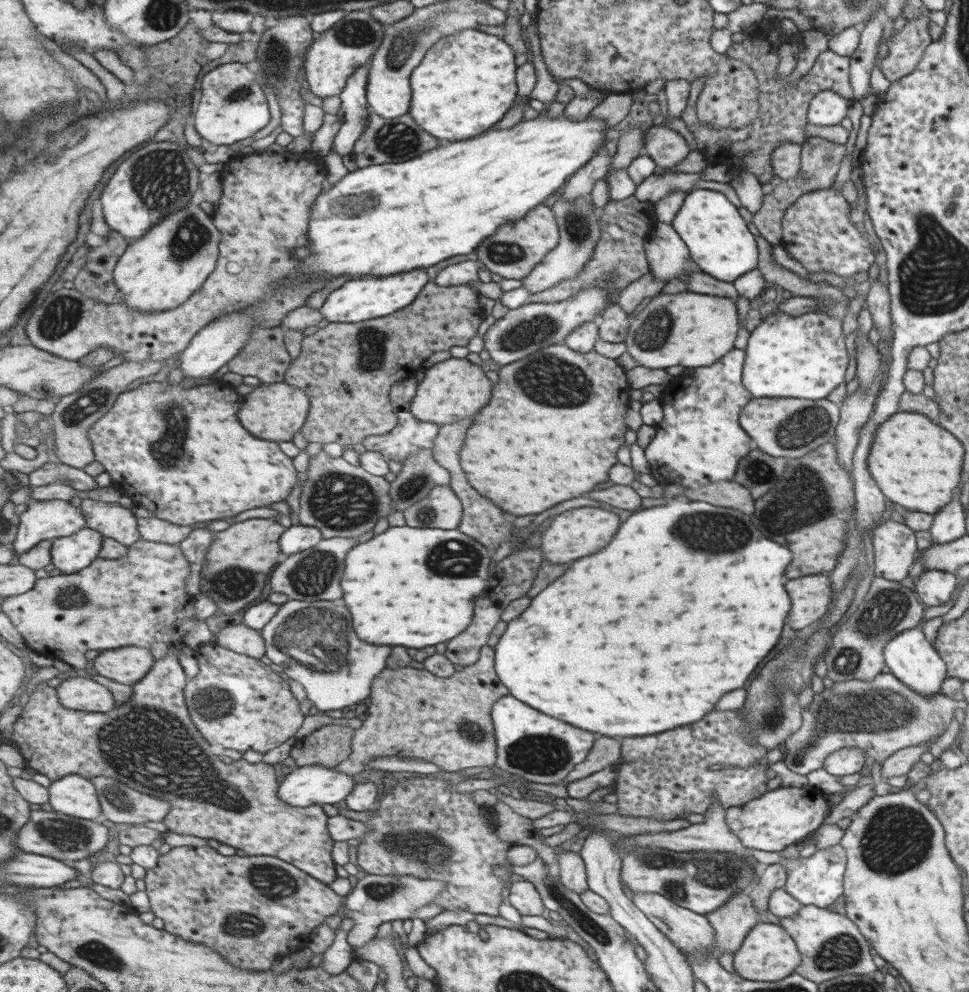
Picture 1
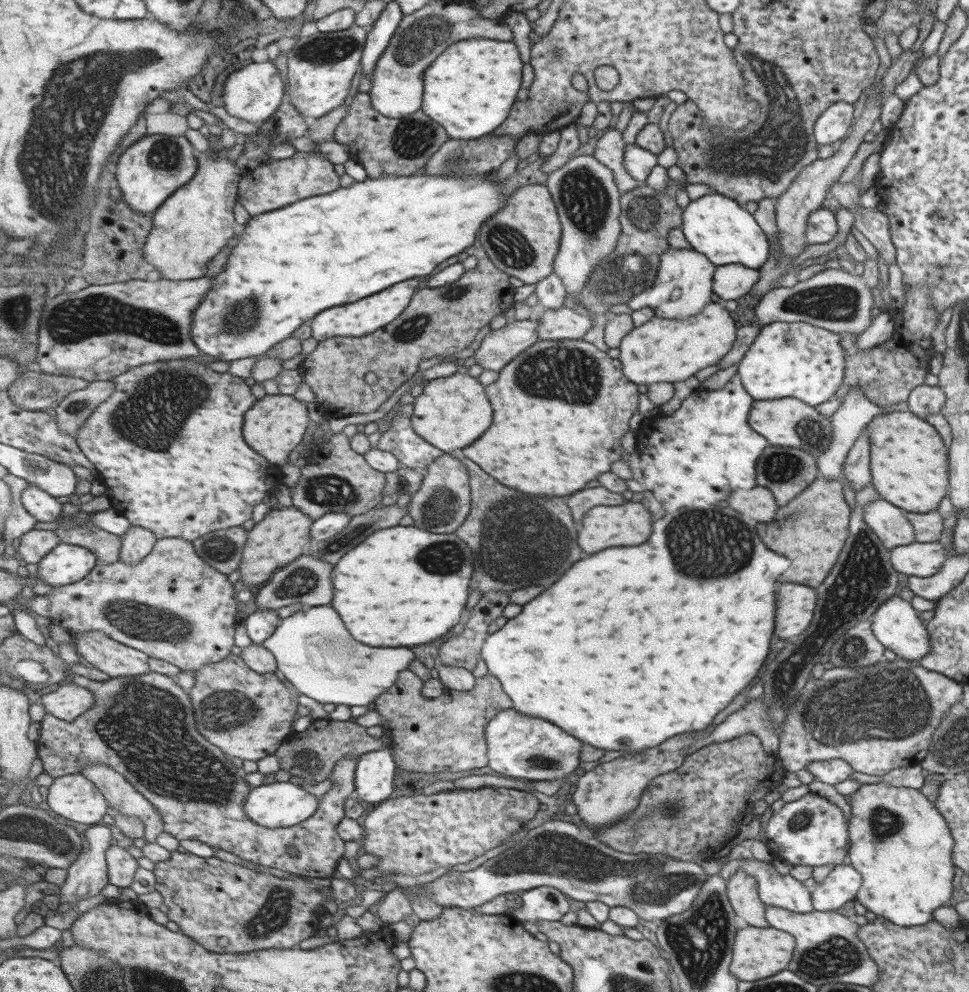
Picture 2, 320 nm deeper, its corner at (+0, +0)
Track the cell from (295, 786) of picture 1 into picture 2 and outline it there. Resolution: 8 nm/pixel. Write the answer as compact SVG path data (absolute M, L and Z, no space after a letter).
M274 782L264 784L260 787L255 787L246 800L246 811L249 818L269 828L287 828L305 822L305 820L312 818L320 807L321 797L313 796L301 788L301 785L286 782Z

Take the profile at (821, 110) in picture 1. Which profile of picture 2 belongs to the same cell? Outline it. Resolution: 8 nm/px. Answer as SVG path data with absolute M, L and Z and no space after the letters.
M835 102L828 106L812 126L813 138L818 145L831 144L842 141L845 132L852 126L853 107L845 102Z

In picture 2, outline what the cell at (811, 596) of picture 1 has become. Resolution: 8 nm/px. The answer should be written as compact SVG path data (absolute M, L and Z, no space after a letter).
M783 584L775 598L775 630L780 639L801 635L812 622L816 608L816 589L805 584Z

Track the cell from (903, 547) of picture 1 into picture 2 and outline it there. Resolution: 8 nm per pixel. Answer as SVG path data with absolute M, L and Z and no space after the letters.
M877 498L863 506L864 523L879 537L886 549L906 545L914 541L911 523L906 519L905 510L891 506Z

